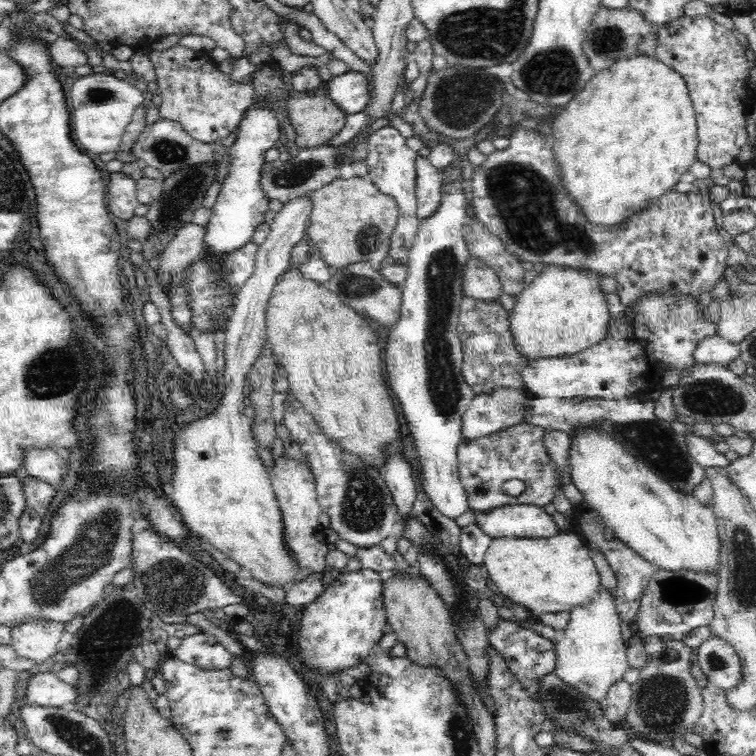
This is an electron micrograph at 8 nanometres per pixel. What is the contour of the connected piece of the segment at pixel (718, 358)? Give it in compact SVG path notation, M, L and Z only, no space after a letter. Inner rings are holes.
M718 335L708 336L708 338L700 340L694 348L694 354L692 354L692 358L697 363L719 364L725 367L739 356L740 347L738 344L732 344L732 342Z

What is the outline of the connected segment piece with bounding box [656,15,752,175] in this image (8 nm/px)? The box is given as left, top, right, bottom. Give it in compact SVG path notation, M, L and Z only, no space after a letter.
M683 15L676 18L675 21L668 22L667 25L659 26L657 32L656 57L660 62L668 64L672 67L672 70L683 76L683 79L687 82L689 97L695 107L699 141L697 160L710 166L713 175L721 175L722 168L726 164L737 160L740 148L747 143L748 139L746 115L750 108L746 109L744 102L752 96L748 95L750 64L746 57L746 49L740 44L736 34L730 28L714 22L709 16L686 17Z

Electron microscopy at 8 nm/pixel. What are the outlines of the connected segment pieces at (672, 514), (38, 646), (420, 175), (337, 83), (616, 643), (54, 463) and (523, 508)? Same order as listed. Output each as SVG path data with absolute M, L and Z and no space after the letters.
M584 425L572 429L569 435L570 478L584 496L584 503L600 514L606 528L616 533L617 539L630 546L638 556L652 563L655 568L670 571L686 569L696 573L714 573L717 576L722 545L717 519L710 506L703 506L692 495L679 493L672 484L659 478L656 471L645 466L642 460L624 451L624 445L614 441L614 435L610 435L608 431Z
M27 619L23 624L10 629L10 644L18 656L28 658L37 665L58 652L58 642L62 638L65 626L66 623Z
M418 155L415 160L416 167L416 198L418 220L431 217L437 211L442 192L441 173L432 166L428 157Z
M349 71L333 76L327 83L328 97L347 115L365 110L369 103L368 77L362 72Z
M598 590L590 602L570 611L570 622L564 630L564 637L555 642L556 676L592 701L602 702L608 689L622 679L629 668L620 627L623 621L614 606L614 597L606 590Z
M30 449L24 453L23 469L26 475L38 478L58 488L63 484L63 476L69 470L68 461L54 449Z
M530 504L500 506L488 514L474 512L474 523L494 538L554 538L562 532L544 507Z

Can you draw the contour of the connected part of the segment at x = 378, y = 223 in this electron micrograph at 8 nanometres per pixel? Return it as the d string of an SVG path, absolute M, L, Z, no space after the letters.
M367 176L349 179L337 178L310 193L312 210L307 240L316 244L320 256L331 269L340 269L355 262L369 262L374 270L380 270L390 250L391 236L395 229L399 210L396 200L378 191Z

